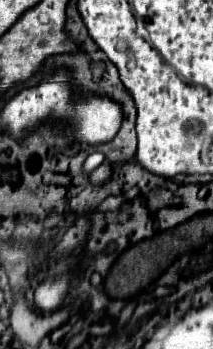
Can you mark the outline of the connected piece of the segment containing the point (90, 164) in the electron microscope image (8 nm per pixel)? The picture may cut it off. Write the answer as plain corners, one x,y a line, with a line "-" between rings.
93,152
86,158
83,164
83,170
87,173
90,173
100,164
102,164
104,160
105,156
101,152

